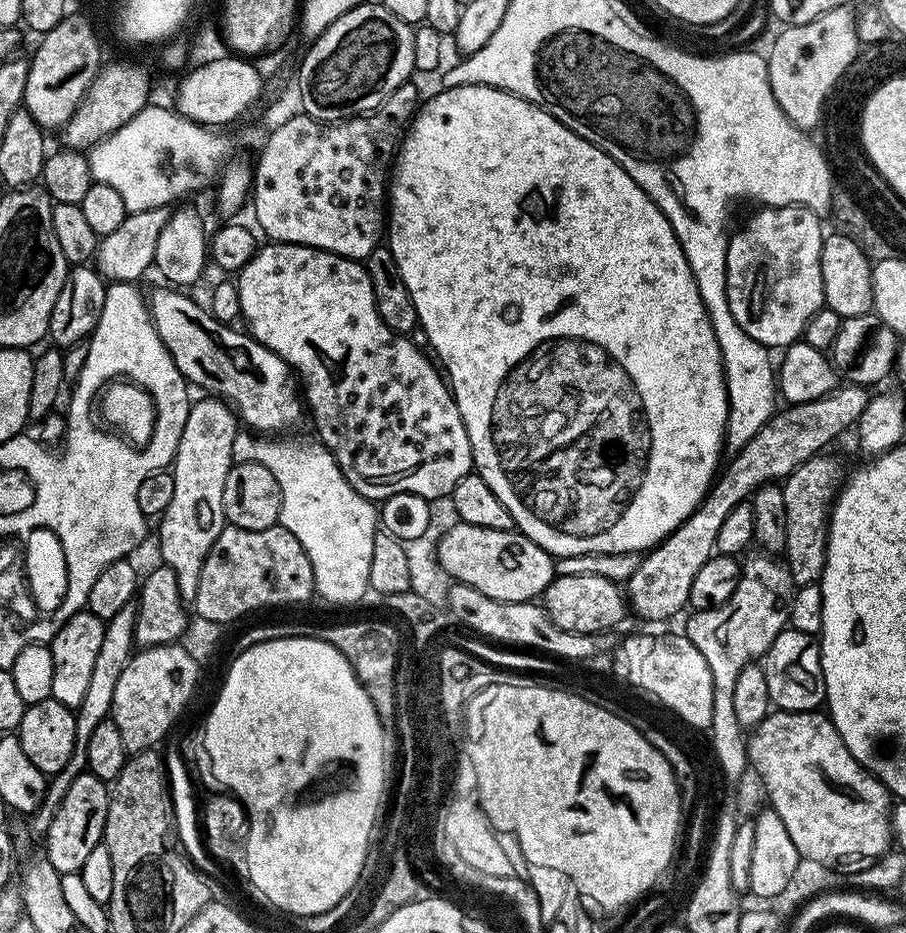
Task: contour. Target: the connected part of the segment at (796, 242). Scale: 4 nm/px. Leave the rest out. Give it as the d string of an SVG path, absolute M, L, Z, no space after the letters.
M787 204L785 208L764 206L759 210L761 212L754 213L736 233L731 233L728 242L728 253L726 254L726 294L730 302L730 314L734 314L734 322L738 322L738 326L742 326L742 330L746 330L746 334L750 334L750 338L762 342L769 350L783 350L788 345L797 343L803 337L806 322L810 322L810 318L814 318L814 314L818 314L818 310L825 307L822 262L820 259L822 258L822 246L824 245L826 232L825 229L820 229L821 217L815 216L808 208L799 208L797 204Z

